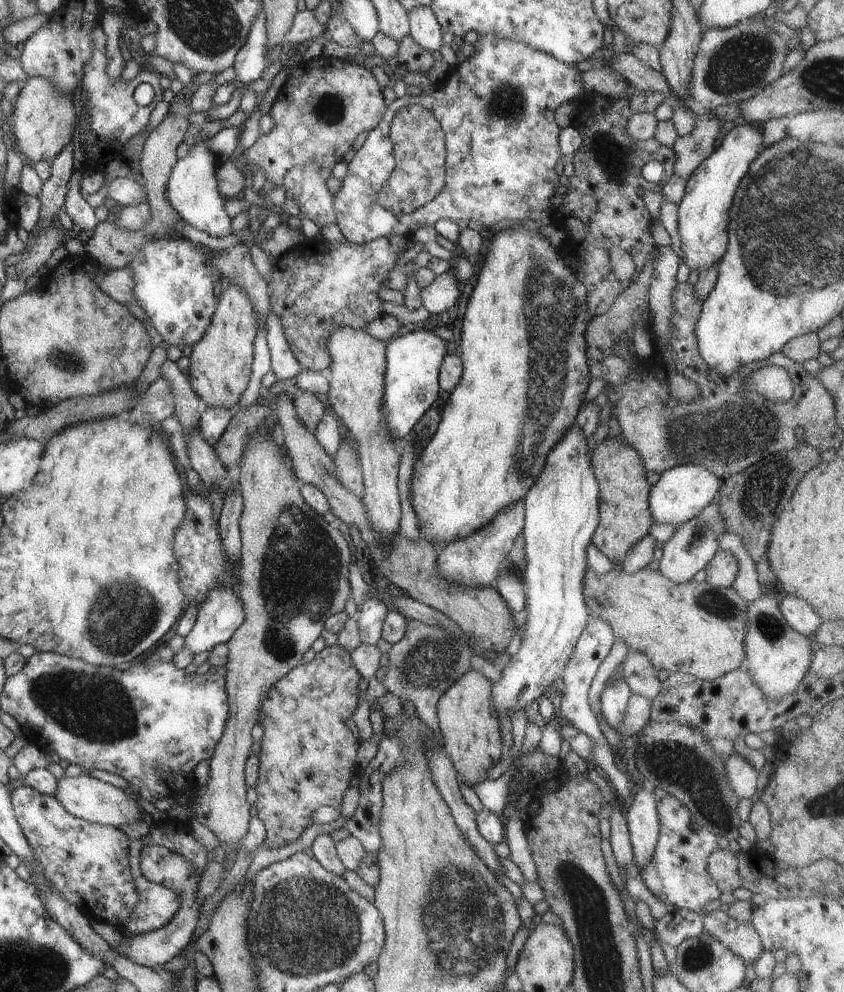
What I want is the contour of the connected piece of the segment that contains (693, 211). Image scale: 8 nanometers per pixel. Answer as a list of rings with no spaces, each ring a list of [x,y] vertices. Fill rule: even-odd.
[[[739,122],[723,138],[720,147],[687,180],[678,209],[678,230],[682,240],[682,262],[691,271],[702,272],[720,263],[727,250],[730,208],[740,181],[762,149],[762,128],[758,122]]]

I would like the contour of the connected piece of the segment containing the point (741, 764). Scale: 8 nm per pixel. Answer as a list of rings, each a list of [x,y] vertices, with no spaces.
[[[734,749],[732,754],[726,759],[726,780],[732,790],[732,794],[742,800],[751,798],[756,792],[757,772],[754,767]]]

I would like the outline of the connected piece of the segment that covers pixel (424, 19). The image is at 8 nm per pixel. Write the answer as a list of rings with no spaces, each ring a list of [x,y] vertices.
[[[418,6],[409,11],[409,34],[418,46],[430,53],[442,48],[443,30],[430,7]]]

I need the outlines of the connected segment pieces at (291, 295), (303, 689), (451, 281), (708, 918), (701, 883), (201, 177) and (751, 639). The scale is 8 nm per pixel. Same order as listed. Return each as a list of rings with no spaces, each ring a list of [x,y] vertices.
[[[382,236],[364,244],[354,244],[347,239],[341,243],[310,239],[293,246],[286,254],[277,258],[275,269],[267,278],[270,306],[274,314],[278,314],[280,324],[284,326],[286,342],[301,370],[322,372],[330,366],[328,338],[338,328],[349,326],[354,330],[367,330],[376,318],[380,319],[384,314],[384,302],[378,290],[385,287],[390,271],[411,243],[411,236]]]
[[[326,645],[316,653],[314,660],[299,664],[280,678],[261,700],[258,723],[263,728],[263,737],[258,746],[259,779],[257,792],[257,815],[266,828],[266,838],[260,849],[278,849],[296,842],[306,825],[312,826],[312,812],[320,806],[340,809],[343,796],[356,770],[356,750],[360,740],[354,737],[346,725],[358,706],[358,682],[362,674],[356,668],[350,653],[340,645]]]
[[[453,268],[434,278],[434,282],[420,289],[422,304],[430,314],[440,314],[449,310],[458,301],[462,285],[457,279]]]
[[[717,910],[704,914],[703,930],[724,946],[728,946],[747,964],[755,963],[765,951],[760,935],[752,924],[734,920],[724,911]]]
[[[666,796],[658,801],[659,836],[652,860],[640,871],[639,878],[648,890],[662,902],[674,906],[702,912],[704,906],[721,895],[718,884],[706,870],[708,856],[718,849],[716,834],[702,828],[692,816],[692,811],[677,798]]]
[[[200,138],[200,140],[189,150],[188,154],[176,161],[170,180],[166,186],[166,198],[170,206],[180,214],[188,224],[191,224],[200,232],[206,232],[214,238],[224,238],[228,234],[234,234],[232,228],[232,218],[228,217],[224,208],[226,199],[218,190],[218,180],[216,180],[216,167],[218,157],[209,148],[212,138]]]
[[[763,593],[748,604],[748,628],[744,638],[746,648],[745,668],[752,682],[766,698],[784,698],[798,688],[812,662],[812,643],[809,637],[796,632],[782,612],[776,594]]]

